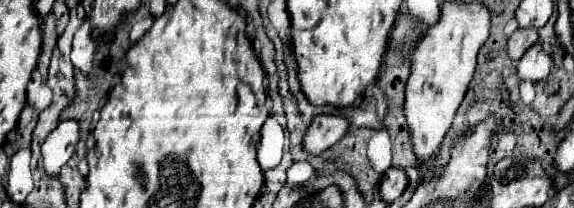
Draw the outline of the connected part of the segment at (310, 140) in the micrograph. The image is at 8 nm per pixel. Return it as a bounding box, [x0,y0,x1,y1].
[304,114,350,154]

